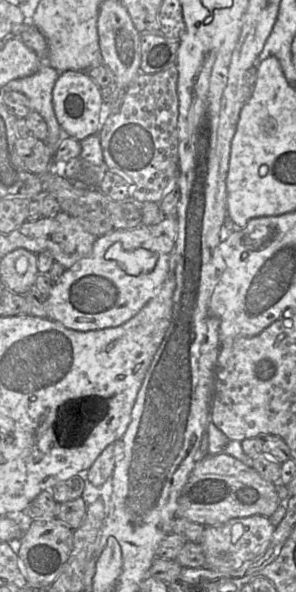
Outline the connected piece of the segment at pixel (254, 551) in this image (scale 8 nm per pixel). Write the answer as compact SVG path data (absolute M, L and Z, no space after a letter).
M267 517L236 518L219 526L205 527L199 542L205 554L206 567L219 572L232 572L245 562L253 561L267 551L276 526Z

